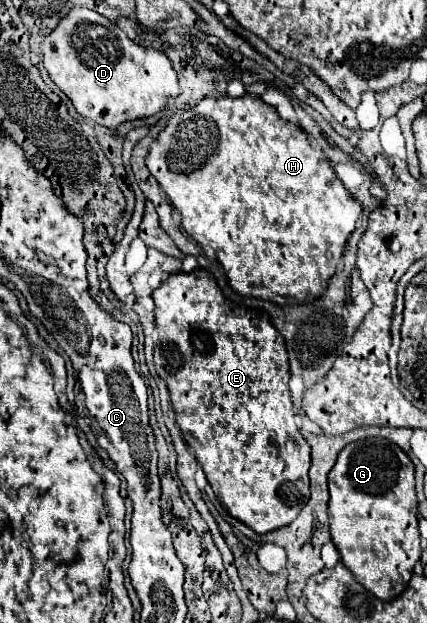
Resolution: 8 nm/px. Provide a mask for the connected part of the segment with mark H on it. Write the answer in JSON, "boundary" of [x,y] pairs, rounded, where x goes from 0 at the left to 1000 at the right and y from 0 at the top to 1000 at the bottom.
{"boundary":[[[571,151],[562,157],[539,157],[539,154],[515,154],[515,157],[478,157],[464,164],[464,170],[454,177],[431,177],[407,183],[389,205],[375,212],[375,218],[365,222],[365,228],[356,228],[351,244],[342,250],[342,266],[351,270],[356,283],[370,289],[370,295],[379,299],[379,305],[393,311],[403,331],[426,343],[426,366],[473,395],[492,395],[506,408],[506,414],[515,417],[529,443],[534,443],[534,456],[562,475],[590,475],[590,478],[609,478],[609,482],[628,482],[642,485],[651,491],[689,491],[689,488],[726,488],[740,478],[749,478],[763,462],[773,446],[782,443],[792,421],[801,414],[806,395],[815,379],[829,372],[838,347],[848,343],[848,331],[824,318],[824,311],[801,299],[801,292],[787,286],[773,260],[763,257],[759,244],[749,238],[735,238],[721,228],[721,218],[712,209],[703,209],[698,202],[689,202],[684,196],[665,196],[651,180],[628,170],[614,157],[604,154],[585,154]]]}

